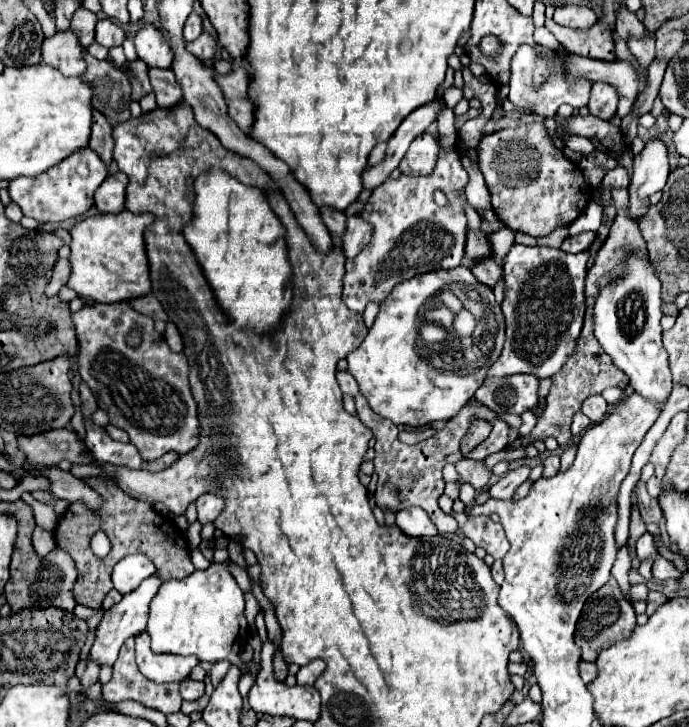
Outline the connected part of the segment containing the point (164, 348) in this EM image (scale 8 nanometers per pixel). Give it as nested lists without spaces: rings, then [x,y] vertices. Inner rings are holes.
[[[97,303],[97,305],[85,305],[83,309],[75,311],[71,321],[75,325],[77,341],[79,341],[81,379],[91,387],[99,407],[109,415],[109,421],[115,427],[127,431],[131,443],[139,449],[141,457],[145,461],[153,461],[167,451],[177,451],[179,455],[185,451],[191,451],[197,445],[199,423],[197,423],[195,401],[187,385],[187,359],[183,357],[183,353],[173,353],[169,345],[165,343],[165,339],[155,333],[153,319],[133,311],[127,303],[113,303],[113,305]],[[135,329],[141,331],[143,343],[139,343],[137,347],[131,347],[127,343],[127,337]]]

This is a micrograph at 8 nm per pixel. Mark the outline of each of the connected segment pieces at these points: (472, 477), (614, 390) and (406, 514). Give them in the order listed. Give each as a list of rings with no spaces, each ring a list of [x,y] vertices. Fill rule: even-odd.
[[[463,457],[463,459],[459,459],[459,461],[455,463],[455,469],[457,469],[457,473],[461,475],[461,479],[467,481],[467,483],[471,483],[477,491],[479,491],[481,487],[487,487],[487,485],[489,485],[491,471],[485,469],[481,461]]]
[[[611,387],[611,389],[605,389],[601,395],[605,397],[605,401],[609,403],[609,405],[615,405],[615,403],[619,403],[621,399],[625,399],[625,389],[619,389],[619,387]]]
[[[411,507],[411,509],[399,511],[397,513],[397,525],[409,537],[425,537],[425,535],[431,537],[431,535],[437,535],[435,523],[427,515],[427,511],[423,511],[419,507]]]

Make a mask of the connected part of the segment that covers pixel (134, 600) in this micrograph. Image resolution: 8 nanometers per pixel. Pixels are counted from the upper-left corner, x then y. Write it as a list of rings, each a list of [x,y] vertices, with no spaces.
[[[151,575],[151,577],[149,577],[147,581],[143,581],[135,591],[123,595],[123,599],[121,599],[117,605],[113,605],[111,609],[107,609],[105,617],[101,619],[101,623],[99,623],[99,627],[97,627],[95,643],[93,643],[91,651],[89,651],[89,659],[91,659],[91,661],[95,661],[95,663],[101,665],[101,667],[103,667],[103,665],[113,665],[113,663],[117,661],[119,649],[121,649],[121,645],[125,643],[125,639],[137,635],[137,633],[141,633],[141,631],[145,629],[145,625],[147,625],[147,613],[149,613],[149,603],[151,603],[151,599],[155,597],[159,585],[161,585],[159,577],[157,577],[157,575]]]

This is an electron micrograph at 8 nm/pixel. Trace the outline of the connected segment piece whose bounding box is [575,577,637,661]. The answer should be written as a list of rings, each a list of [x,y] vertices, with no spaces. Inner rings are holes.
[[[611,577],[611,581],[607,581],[607,585],[603,585],[603,589],[595,591],[587,599],[583,613],[579,617],[577,631],[575,631],[575,643],[581,649],[581,659],[583,661],[595,661],[601,649],[613,645],[615,641],[623,641],[623,639],[631,637],[635,627],[637,627],[637,623],[635,623],[633,605],[623,597],[617,581]]]

